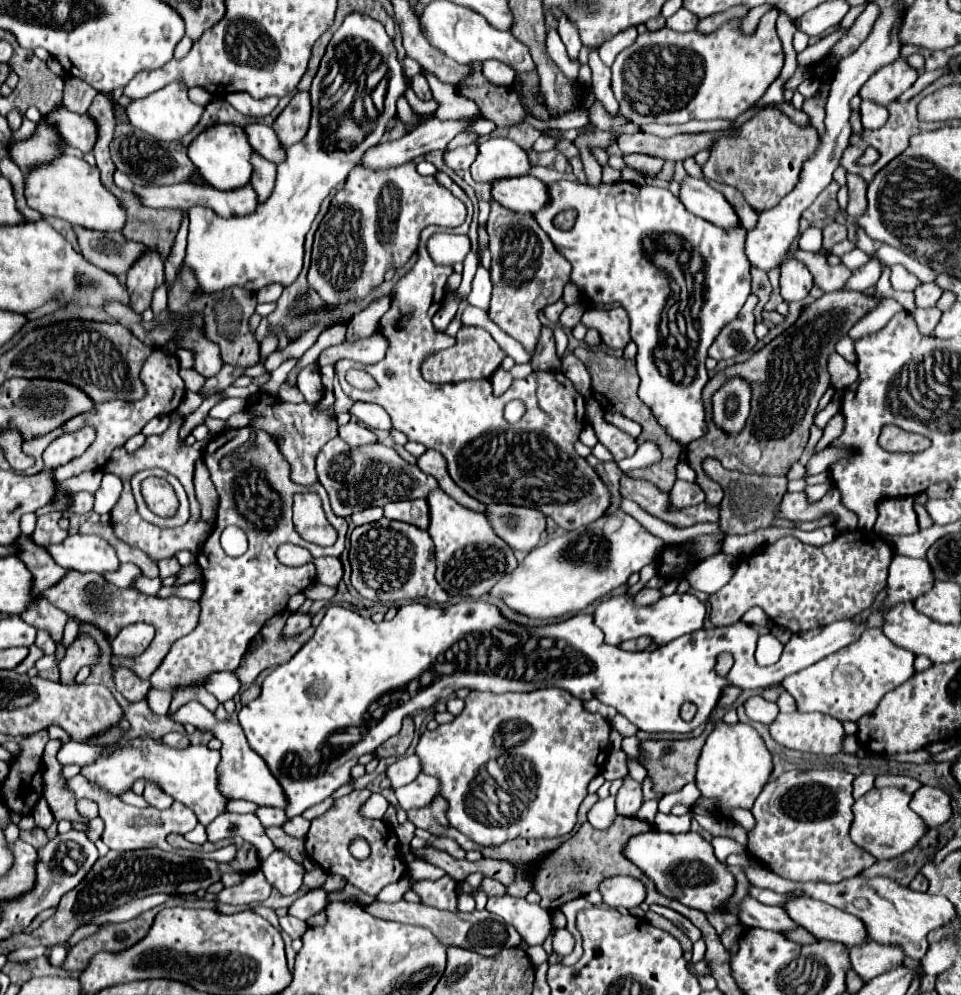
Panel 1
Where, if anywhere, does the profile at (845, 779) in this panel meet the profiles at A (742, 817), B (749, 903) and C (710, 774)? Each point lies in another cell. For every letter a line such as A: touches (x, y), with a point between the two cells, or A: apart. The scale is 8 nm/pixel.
A: touches (755, 821)
B: apart
C: touches (758, 794)

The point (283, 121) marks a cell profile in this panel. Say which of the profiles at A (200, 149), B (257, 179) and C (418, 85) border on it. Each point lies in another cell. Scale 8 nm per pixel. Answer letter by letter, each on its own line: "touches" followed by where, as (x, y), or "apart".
A: apart
B: apart
C: apart

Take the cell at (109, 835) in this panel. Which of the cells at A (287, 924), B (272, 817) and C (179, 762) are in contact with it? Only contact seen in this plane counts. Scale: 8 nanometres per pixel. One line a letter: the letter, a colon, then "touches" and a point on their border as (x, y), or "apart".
A: apart
B: apart
C: touches (99, 784)

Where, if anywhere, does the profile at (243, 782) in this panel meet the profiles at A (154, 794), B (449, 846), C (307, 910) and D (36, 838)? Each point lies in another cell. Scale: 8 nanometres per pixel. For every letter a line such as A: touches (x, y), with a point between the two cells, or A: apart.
A: apart
B: apart
C: apart
D: apart

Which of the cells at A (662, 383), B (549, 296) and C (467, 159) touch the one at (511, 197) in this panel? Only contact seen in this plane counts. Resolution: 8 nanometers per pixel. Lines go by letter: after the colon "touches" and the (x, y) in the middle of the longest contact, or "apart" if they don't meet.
A: touches (546, 202)
B: touches (511, 209)
C: apart

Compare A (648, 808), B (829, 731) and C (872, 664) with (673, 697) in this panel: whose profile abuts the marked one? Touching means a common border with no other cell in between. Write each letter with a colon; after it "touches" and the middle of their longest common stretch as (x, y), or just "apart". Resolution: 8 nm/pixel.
A: apart
B: apart
C: touches (832, 653)

